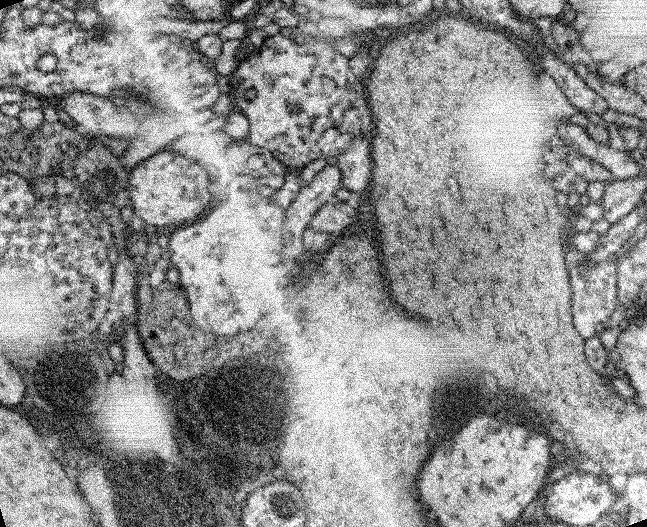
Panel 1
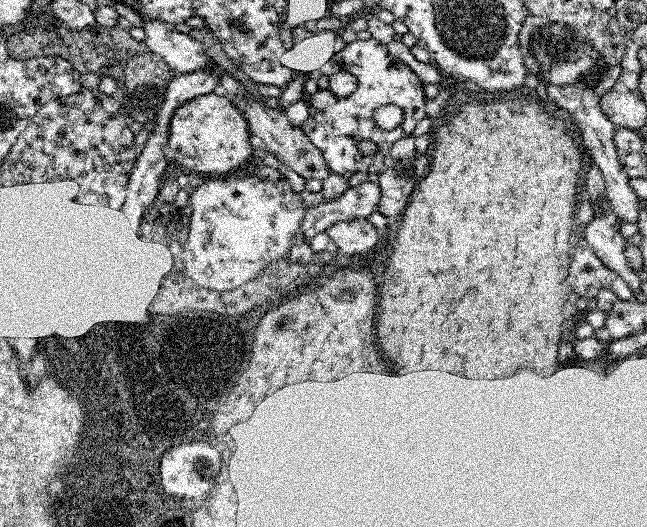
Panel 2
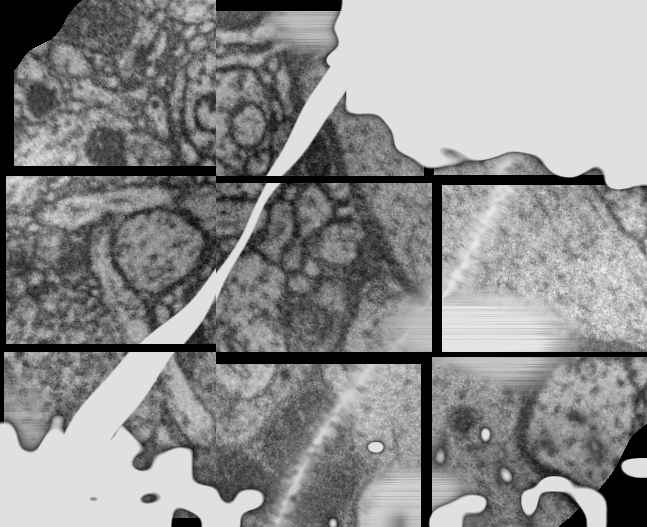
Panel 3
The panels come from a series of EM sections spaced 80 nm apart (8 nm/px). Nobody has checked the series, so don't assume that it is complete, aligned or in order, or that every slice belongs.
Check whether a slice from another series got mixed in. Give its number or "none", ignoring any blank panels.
none

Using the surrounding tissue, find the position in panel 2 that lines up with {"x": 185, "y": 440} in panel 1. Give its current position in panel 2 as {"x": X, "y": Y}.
{"x": 130, "y": 370}

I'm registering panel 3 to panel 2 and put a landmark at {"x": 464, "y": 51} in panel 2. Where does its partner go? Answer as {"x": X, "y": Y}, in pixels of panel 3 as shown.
{"x": 245, "y": 21}

